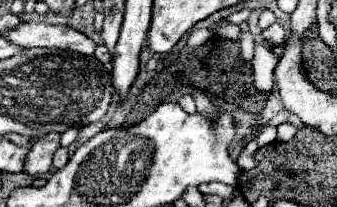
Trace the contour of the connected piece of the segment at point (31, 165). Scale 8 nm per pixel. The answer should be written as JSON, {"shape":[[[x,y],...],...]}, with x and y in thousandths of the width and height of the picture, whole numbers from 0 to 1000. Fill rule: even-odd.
{"shape":[[[151,643],[151,652],[134,652],[128,671],[110,671],[68,787],[74,836],[104,855],[134,845],[151,816],[151,758],[169,729],[169,710],[175,710],[175,643]]]}

